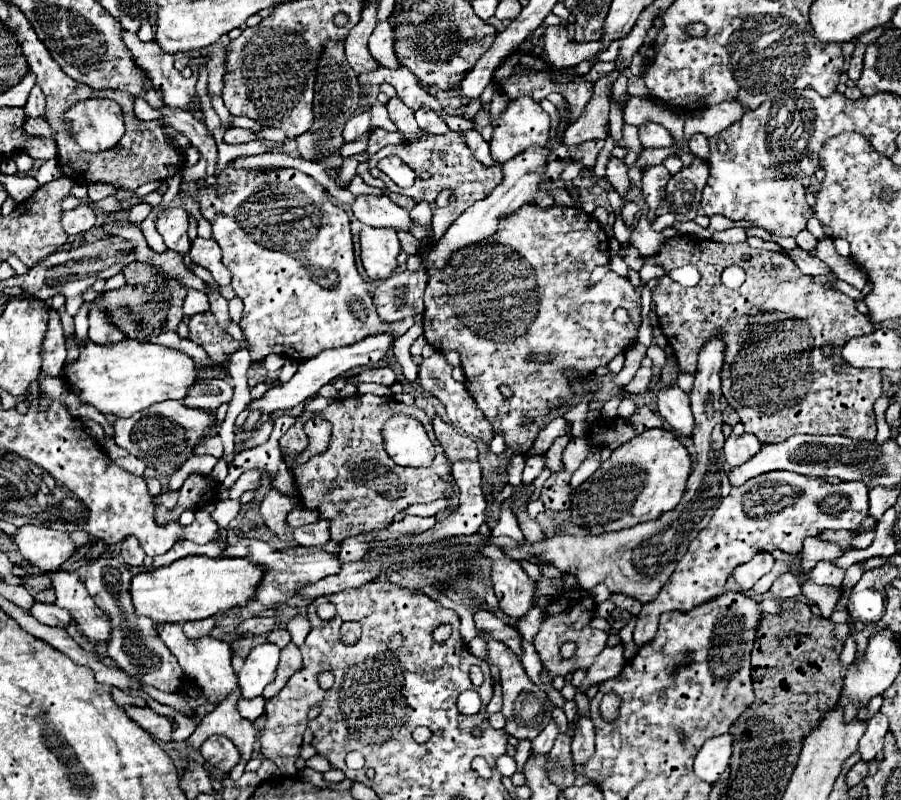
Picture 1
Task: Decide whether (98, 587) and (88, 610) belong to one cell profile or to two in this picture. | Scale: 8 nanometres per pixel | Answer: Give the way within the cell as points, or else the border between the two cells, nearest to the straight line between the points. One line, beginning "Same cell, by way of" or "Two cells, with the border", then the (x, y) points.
Two cells, with the border (83, 578), (86, 591), (89, 591), (91, 598), (96, 601), (99, 608), (106, 612), (106, 615), (109, 615), (111, 621), (112, 639), (105, 644)

